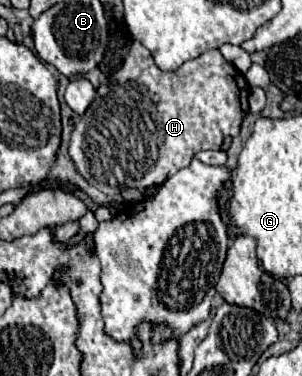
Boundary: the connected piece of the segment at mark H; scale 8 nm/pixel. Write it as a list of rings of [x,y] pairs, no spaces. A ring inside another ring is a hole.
[[[134,40],[120,70],[98,88],[96,98],[76,124],[70,158],[86,182],[108,196],[126,188],[150,188],[164,184],[168,176],[188,166],[196,152],[218,150],[224,136],[238,134],[246,114],[246,80],[224,60],[220,50],[208,50],[174,72],[162,72],[148,48]],[[238,84],[244,84],[244,108]]]

